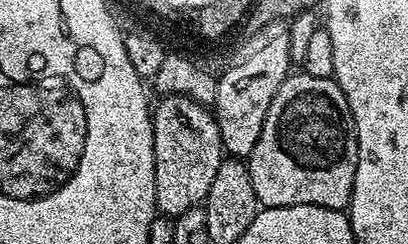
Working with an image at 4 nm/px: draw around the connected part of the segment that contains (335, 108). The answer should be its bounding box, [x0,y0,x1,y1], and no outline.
[246,73,358,211]

